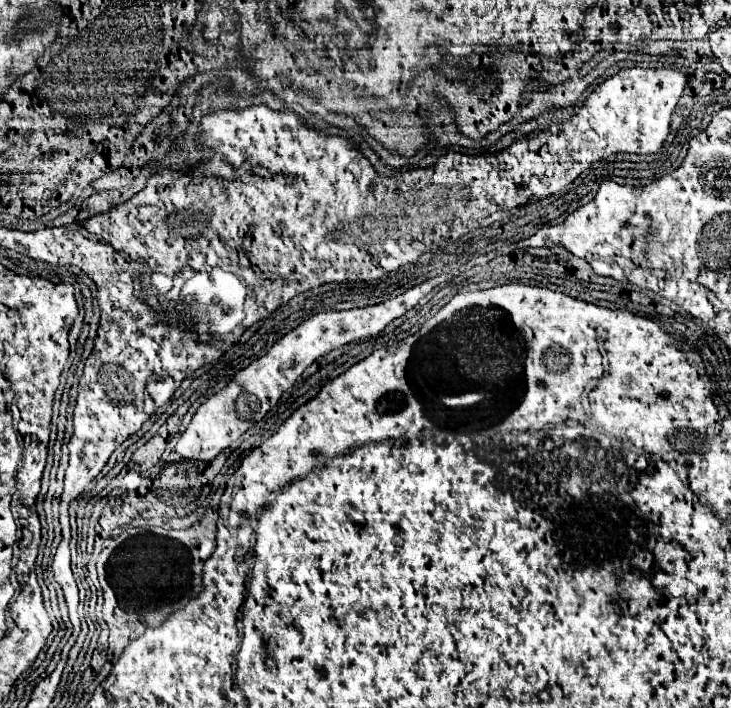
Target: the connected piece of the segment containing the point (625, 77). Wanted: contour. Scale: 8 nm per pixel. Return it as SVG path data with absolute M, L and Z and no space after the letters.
M620 69L588 95L578 113L570 117L570 123L574 127L588 127L588 131L608 127L608 131L612 131L612 139L616 139L616 147L624 153L656 153L670 133L672 113L686 87L686 73L676 69Z

